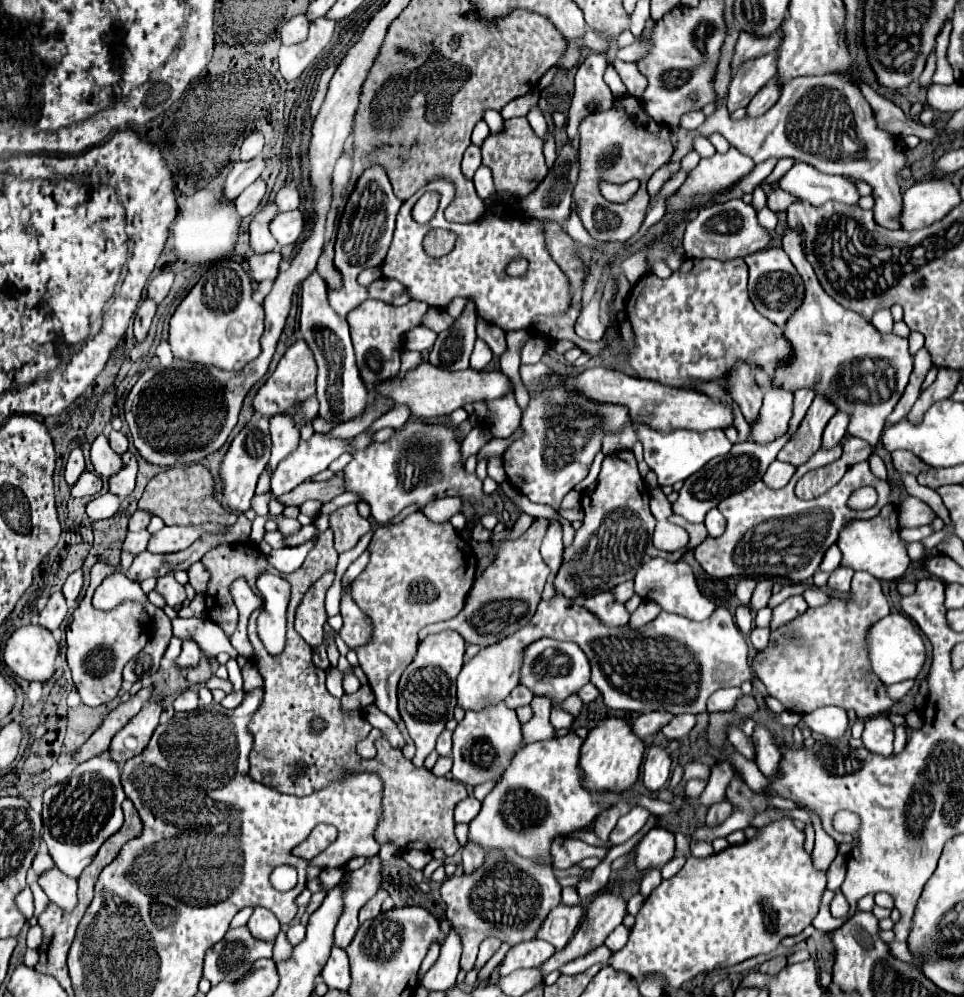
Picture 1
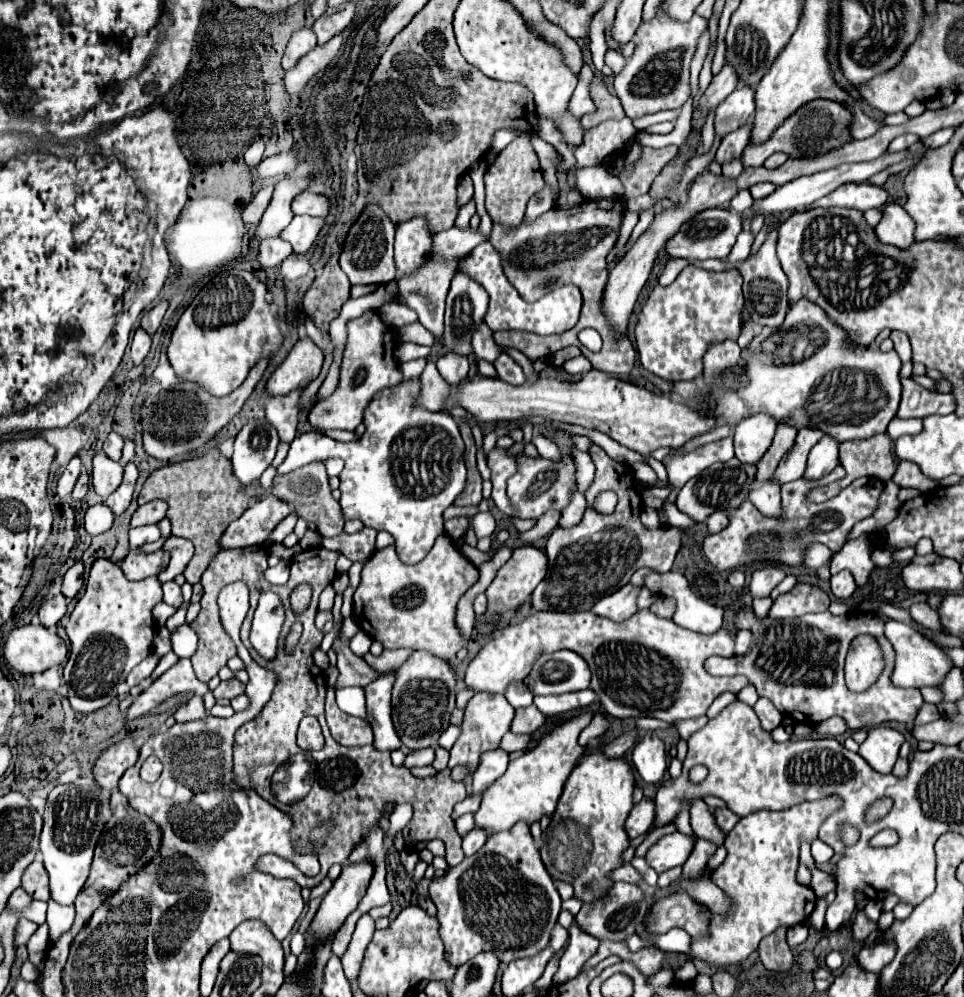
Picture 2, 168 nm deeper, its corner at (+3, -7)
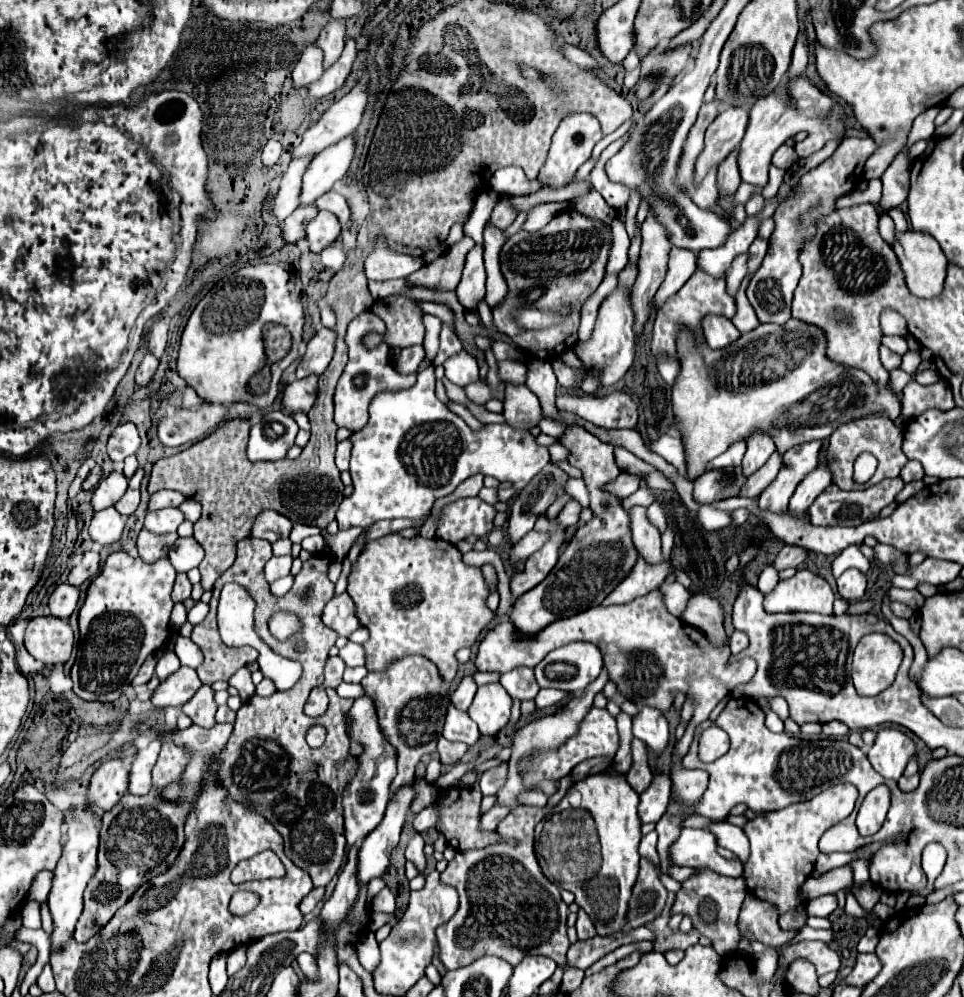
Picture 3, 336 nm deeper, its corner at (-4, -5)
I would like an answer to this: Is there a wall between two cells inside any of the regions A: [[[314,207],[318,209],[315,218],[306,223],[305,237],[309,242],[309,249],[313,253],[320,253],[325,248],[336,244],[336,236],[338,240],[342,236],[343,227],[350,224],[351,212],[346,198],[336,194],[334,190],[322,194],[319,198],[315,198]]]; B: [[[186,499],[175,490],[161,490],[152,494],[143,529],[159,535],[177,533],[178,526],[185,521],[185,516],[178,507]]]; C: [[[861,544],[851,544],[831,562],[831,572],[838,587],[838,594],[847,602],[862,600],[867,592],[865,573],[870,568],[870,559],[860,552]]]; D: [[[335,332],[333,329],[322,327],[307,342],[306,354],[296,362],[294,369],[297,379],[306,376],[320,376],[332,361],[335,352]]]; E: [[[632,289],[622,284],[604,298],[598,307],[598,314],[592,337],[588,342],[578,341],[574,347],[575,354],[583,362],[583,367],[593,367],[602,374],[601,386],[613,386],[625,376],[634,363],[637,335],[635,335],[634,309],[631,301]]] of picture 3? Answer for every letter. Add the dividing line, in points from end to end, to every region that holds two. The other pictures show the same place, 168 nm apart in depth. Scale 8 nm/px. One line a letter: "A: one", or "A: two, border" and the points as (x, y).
A: two, border (319, 211), (330, 211), (342, 227)
B: two, border (177, 508), (162, 508), (148, 513)
C: two, border (864, 573), (856, 567), (849, 567), (836, 578)
D: one
E: one

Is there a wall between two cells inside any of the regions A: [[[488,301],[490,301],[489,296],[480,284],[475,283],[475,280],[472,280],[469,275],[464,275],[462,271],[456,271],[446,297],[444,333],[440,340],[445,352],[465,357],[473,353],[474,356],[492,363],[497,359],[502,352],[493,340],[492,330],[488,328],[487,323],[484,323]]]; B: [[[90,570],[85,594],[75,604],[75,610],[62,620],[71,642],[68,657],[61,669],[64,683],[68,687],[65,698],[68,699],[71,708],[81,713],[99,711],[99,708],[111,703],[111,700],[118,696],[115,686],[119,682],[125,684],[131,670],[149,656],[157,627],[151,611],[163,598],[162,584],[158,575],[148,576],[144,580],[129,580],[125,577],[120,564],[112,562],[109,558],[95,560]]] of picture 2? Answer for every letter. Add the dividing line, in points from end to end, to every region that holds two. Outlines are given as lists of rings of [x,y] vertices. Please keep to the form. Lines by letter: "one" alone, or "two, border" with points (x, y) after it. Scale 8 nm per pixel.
A: two, border (483, 321), (472, 333), (470, 340), (472, 352)
B: one

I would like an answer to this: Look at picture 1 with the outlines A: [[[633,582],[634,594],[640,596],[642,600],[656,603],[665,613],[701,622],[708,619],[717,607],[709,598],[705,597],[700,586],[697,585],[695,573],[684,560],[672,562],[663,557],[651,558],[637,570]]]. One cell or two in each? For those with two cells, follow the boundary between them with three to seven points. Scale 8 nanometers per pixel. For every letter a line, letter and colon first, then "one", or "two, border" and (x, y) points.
A: one

